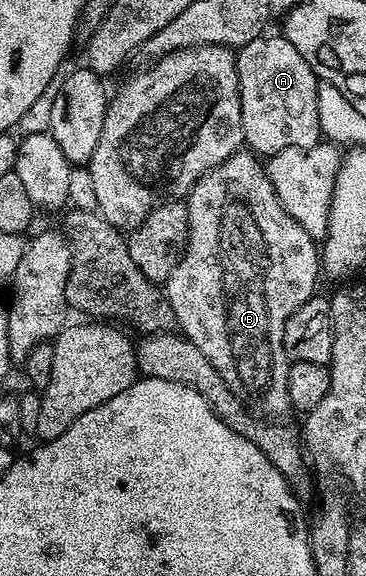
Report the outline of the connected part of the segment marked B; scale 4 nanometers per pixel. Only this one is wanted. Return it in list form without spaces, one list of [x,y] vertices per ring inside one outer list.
[[[252,152],[232,154],[222,164],[215,166],[209,174],[203,174],[194,184],[192,191],[186,195],[186,205],[188,208],[188,237],[183,243],[180,259],[176,261],[176,266],[170,272],[166,283],[166,297],[174,308],[179,333],[189,338],[194,344],[194,348],[198,348],[198,352],[202,352],[202,356],[206,356],[206,360],[210,360],[210,364],[214,364],[218,376],[222,376],[224,383],[239,398],[244,399],[245,403],[252,405],[253,402],[261,410],[257,410],[261,415],[284,416],[280,414],[289,413],[292,404],[288,395],[290,359],[288,353],[284,351],[284,329],[286,328],[286,320],[290,320],[290,316],[294,312],[298,312],[298,308],[302,308],[302,304],[306,304],[317,293],[316,274],[318,276],[321,273],[321,259],[318,257],[317,243],[306,232],[306,228],[302,228],[302,224],[298,224],[298,220],[291,218],[286,212],[286,208],[282,208],[282,204],[268,179],[267,169],[262,165],[261,159]]]

